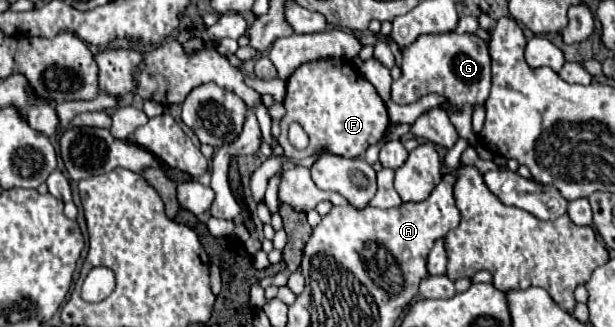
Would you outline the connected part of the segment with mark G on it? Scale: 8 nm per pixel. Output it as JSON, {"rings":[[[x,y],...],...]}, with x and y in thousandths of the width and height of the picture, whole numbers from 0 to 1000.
{"rings":[[[698,101],[681,107],[665,144],[655,144],[652,187],[652,242],[639,248],[639,309],[649,321],[665,321],[685,303],[694,284],[724,291],[733,321],[743,333],[730,339],[737,382],[750,425],[766,450],[776,443],[776,413],[766,388],[766,346],[772,315],[789,315],[798,272],[798,174],[795,131],[776,107],[746,107],[733,101]]]}

